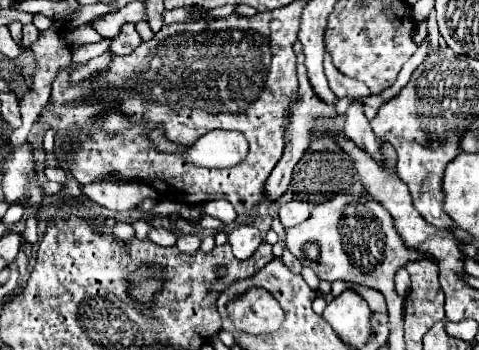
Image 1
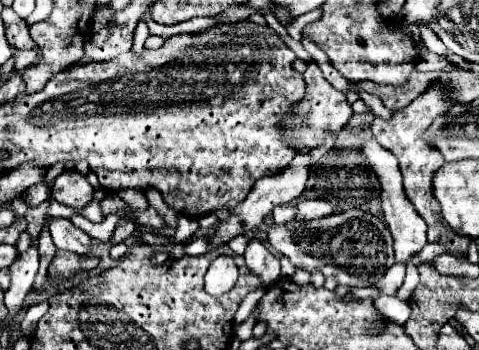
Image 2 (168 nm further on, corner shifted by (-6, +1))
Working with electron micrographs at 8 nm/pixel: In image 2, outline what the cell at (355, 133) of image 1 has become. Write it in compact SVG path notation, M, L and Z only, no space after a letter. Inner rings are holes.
M375 139L365 141L363 153L369 159L369 171L381 181L381 203L385 213L385 223L393 235L393 249L395 249L395 263L407 263L413 255L417 255L427 245L427 225L415 213L413 205L407 203L407 195L403 191L403 179L399 171L399 163L391 151L385 151Z

